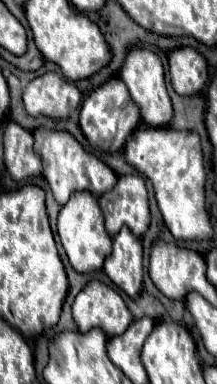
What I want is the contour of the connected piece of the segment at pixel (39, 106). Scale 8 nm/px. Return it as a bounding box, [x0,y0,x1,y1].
[24,71,80,117]

